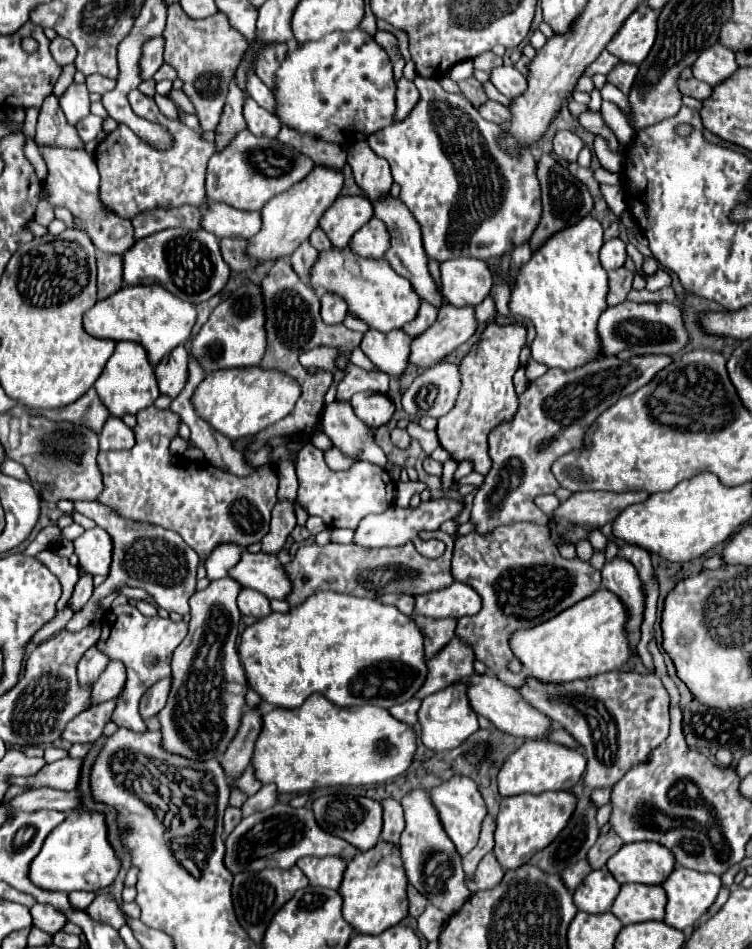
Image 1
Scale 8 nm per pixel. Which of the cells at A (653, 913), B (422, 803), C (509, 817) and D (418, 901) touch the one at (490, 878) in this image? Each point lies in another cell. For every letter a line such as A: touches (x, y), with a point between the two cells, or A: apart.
A: apart
B: touches (467, 887)
C: touches (497, 860)
D: apart

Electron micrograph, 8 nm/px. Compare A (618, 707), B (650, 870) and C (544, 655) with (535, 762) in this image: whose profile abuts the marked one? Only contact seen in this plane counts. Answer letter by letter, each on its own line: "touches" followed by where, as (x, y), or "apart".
A: touches (585, 765)
B: apart
C: apart

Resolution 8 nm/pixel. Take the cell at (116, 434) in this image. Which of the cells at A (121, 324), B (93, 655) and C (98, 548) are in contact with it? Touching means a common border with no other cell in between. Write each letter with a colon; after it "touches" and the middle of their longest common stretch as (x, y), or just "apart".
A: apart
B: apart
C: apart

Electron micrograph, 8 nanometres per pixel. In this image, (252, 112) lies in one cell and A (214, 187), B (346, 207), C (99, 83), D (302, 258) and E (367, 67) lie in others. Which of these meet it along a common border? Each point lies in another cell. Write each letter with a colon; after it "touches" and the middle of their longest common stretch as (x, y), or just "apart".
A: touches (259, 135)
B: apart
C: apart
D: apart
E: touches (279, 119)

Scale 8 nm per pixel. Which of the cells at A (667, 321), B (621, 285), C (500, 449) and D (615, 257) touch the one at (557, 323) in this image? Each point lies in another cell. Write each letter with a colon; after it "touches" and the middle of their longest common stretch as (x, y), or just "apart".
A: touches (598, 332)
B: touches (608, 289)
C: touches (577, 367)
D: touches (599, 258)

